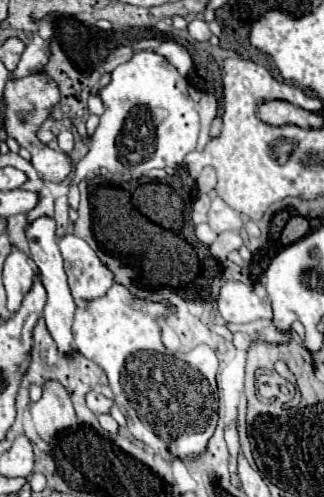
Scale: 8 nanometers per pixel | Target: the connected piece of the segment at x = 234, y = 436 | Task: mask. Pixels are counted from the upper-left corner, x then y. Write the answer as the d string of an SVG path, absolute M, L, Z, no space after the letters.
M236 426L232 429L228 429L228 431L225 432L225 440L228 446L228 450L231 452L231 456L235 458L235 456L241 452L239 434Z

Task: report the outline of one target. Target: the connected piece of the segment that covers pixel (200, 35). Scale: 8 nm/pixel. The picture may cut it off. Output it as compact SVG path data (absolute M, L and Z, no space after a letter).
M193 20L193 22L189 22L189 28L187 30L189 30L189 34L195 40L209 40L209 36L211 36L205 20Z

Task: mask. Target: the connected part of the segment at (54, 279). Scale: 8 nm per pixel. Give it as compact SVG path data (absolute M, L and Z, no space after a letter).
M41 216L37 220L33 220L27 230L27 240L29 240L29 248L31 248L31 256L41 272L41 280L43 280L43 286L47 290L47 304L45 304L45 310L43 310L43 318L45 318L45 324L47 324L47 330L51 332L55 344L57 344L57 350L59 354L63 356L73 356L75 348L73 348L73 332L71 332L71 324L73 324L73 314L75 314L75 300L69 292L69 286L67 286L67 274L63 270L63 258L61 258L61 252L57 248L57 236L55 236L55 218L53 216Z

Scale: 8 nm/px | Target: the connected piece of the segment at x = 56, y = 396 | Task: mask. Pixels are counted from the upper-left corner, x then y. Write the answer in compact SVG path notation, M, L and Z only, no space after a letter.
M47 380L43 384L43 396L39 402L31 404L31 414L37 432L45 442L53 442L57 432L71 428L77 420L71 398L57 380Z

